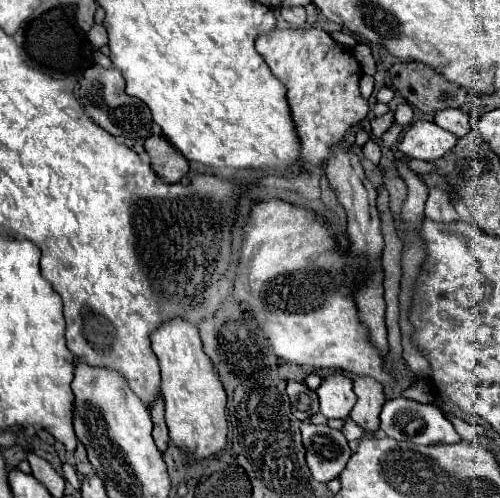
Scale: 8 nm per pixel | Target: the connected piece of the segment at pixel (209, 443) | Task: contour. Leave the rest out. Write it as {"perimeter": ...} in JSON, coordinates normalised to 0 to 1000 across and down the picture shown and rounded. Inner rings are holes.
{"perimeter":[[[368,643],[332,647],[304,675],[304,703],[324,743],[324,795],[332,807],[332,851],[340,884],[372,908],[376,932],[408,924],[452,896],[452,787],[420,719],[404,703],[396,663]]]}

